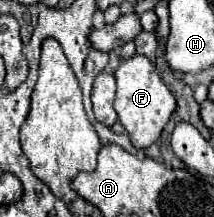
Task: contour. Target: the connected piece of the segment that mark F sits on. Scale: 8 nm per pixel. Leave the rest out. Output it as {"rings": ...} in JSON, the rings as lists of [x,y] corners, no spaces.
{"rings":[[[133,55],[131,59],[123,59],[119,69],[115,71],[115,111],[119,115],[119,123],[127,129],[133,147],[139,151],[147,149],[161,137],[163,127],[167,125],[177,107],[173,93],[167,89],[167,85],[159,79],[159,75],[153,69],[153,63],[145,55]]]}

